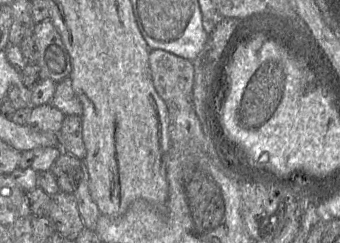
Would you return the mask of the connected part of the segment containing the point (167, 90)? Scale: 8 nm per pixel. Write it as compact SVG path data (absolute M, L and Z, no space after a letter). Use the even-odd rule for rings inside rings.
M152 50L149 55L149 67L154 87L166 104L178 100L192 101L195 72L191 61L164 50Z

